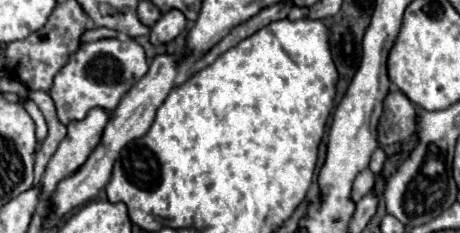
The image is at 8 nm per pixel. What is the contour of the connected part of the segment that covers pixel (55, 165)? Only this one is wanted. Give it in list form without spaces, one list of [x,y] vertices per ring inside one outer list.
[[[92,108],[84,120],[74,120],[68,124],[66,138],[58,144],[54,156],[50,158],[46,172],[42,176],[42,192],[44,192],[44,206],[50,204],[50,196],[56,184],[74,174],[90,156],[90,152],[98,146],[104,126],[108,122],[110,112],[104,108]]]

